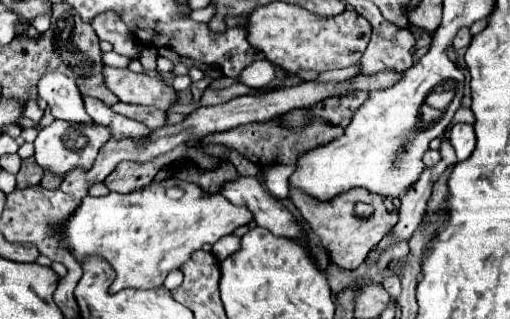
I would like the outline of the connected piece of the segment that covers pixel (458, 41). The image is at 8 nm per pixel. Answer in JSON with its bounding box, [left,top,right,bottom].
[454,28,472,50]

